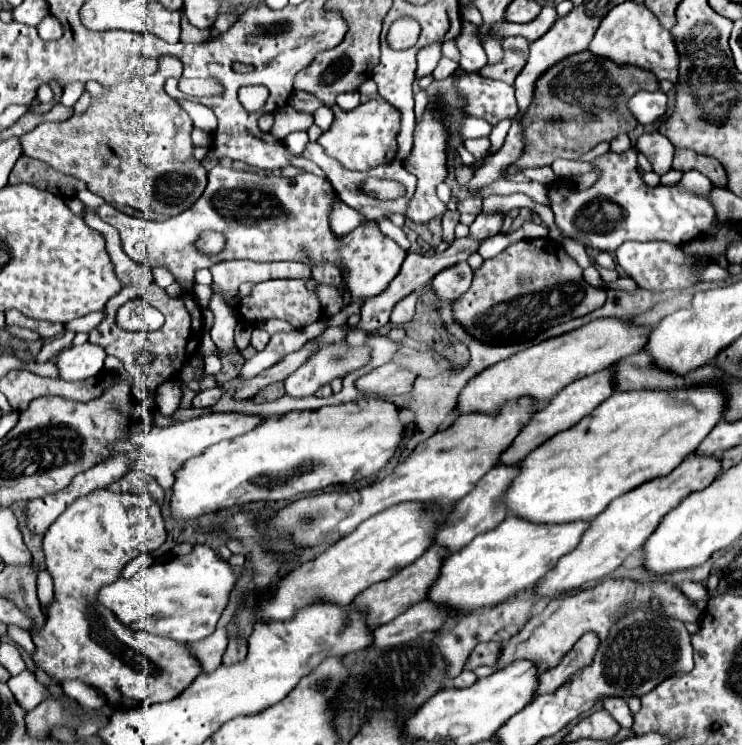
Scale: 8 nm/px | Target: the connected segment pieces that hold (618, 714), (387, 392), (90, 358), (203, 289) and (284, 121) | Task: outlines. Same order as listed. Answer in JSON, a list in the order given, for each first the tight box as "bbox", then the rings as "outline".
[{"bbox":[602,696,632,728],"outline":[[[606,696],[606,698],[602,698],[602,706],[620,722],[620,726],[624,726],[624,728],[632,726],[632,714],[630,714],[630,708],[624,698]]]},{"bbox":[356,364,414,398],"outline":[[[384,364],[380,368],[374,368],[370,374],[356,380],[356,388],[362,394],[388,398],[394,394],[406,394],[412,388],[414,374],[398,364]]]},{"bbox":[58,344,106,380],"outline":[[[82,344],[64,348],[58,354],[58,368],[62,380],[84,380],[102,372],[106,352],[96,344]]]},{"bbox":[194,286,212,308],"outline":[[[196,286],[196,290],[194,290],[194,294],[196,294],[196,302],[198,302],[198,306],[200,308],[206,308],[208,304],[210,304],[210,298],[212,298],[212,290],[210,290],[210,286]]]},{"bbox":[270,106,314,140],"outline":[[[284,106],[284,110],[276,110],[274,116],[276,116],[276,120],[274,120],[274,126],[270,132],[274,132],[282,140],[294,130],[308,130],[314,122],[312,114],[298,112],[292,106]]]}]

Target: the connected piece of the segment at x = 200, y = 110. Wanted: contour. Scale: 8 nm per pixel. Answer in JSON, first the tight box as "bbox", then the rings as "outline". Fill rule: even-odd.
{"bbox":[179,100,217,135],"outline":[[[179,100],[179,105],[188,113],[195,127],[212,135],[217,128],[217,118],[212,110],[200,103]]]}

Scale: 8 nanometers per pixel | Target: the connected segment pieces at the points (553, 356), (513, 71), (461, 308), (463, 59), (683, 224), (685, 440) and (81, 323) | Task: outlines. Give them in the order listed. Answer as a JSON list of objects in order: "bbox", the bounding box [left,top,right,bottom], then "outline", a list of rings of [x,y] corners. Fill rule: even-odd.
[{"bbox":[458,318,652,416],"outline":[[[598,318],[590,324],[584,324],[572,332],[566,332],[562,336],[544,340],[540,344],[528,346],[520,350],[518,354],[482,370],[474,378],[468,380],[468,384],[458,394],[458,416],[462,414],[488,414],[498,416],[500,408],[506,402],[520,400],[524,396],[534,398],[536,402],[550,402],[562,388],[566,388],[570,382],[584,378],[588,374],[600,372],[608,368],[612,362],[634,354],[636,350],[644,348],[644,342],[648,340],[648,330],[652,328],[638,328],[626,320],[618,318]]]},{"bbox":[480,38,528,84],"outline":[[[506,38],[502,48],[504,48],[504,58],[498,64],[486,64],[480,74],[484,78],[494,78],[502,80],[508,84],[514,84],[516,76],[528,62],[528,40],[526,38]]]},{"bbox":[454,238,606,344],"outline":[[[550,238],[538,240],[520,240],[508,248],[504,248],[498,256],[484,260],[484,264],[474,272],[472,286],[466,294],[462,294],[454,304],[454,318],[466,326],[470,334],[484,342],[504,344],[504,342],[520,342],[526,338],[536,336],[538,332],[568,322],[578,316],[586,316],[588,312],[600,308],[606,300],[606,290],[588,284],[582,274],[580,266],[574,258],[570,258],[564,246]]]},{"bbox":[456,22,486,72],"outline":[[[464,22],[460,34],[462,36],[456,40],[460,50],[460,66],[468,72],[478,72],[486,64],[486,52],[476,38],[476,26]]]},{"bbox":[548,148,716,254],"outline":[[[632,148],[622,154],[604,152],[590,164],[598,172],[598,180],[590,188],[576,188],[576,184],[566,178],[558,178],[548,186],[548,204],[558,228],[566,238],[574,238],[586,248],[614,254],[618,246],[630,240],[668,240],[682,246],[706,236],[716,222],[716,208],[708,198],[712,182],[698,170],[684,172],[678,184],[658,184],[650,188],[642,180],[642,170],[638,168]]]},{"bbox":[500,390,724,524],"outline":[[[640,390],[640,392],[614,392],[610,398],[606,398],[600,406],[596,406],[594,410],[592,410],[592,414],[588,414],[588,416],[584,416],[576,426],[572,426],[572,428],[568,428],[568,430],[562,430],[562,432],[558,432],[558,434],[554,434],[552,438],[548,438],[546,442],[542,442],[538,448],[534,448],[524,460],[520,460],[518,462],[518,474],[514,476],[514,480],[510,482],[510,486],[508,486],[508,490],[504,490],[504,496],[500,498],[500,502],[504,504],[504,508],[508,510],[508,512],[512,512],[512,516],[518,516],[518,518],[522,518],[522,520],[528,520],[528,522],[532,522],[532,524],[566,524],[566,522],[578,522],[578,520],[584,520],[584,522],[590,522],[592,518],[596,518],[602,510],[606,510],[606,506],[614,500],[614,498],[618,498],[618,496],[622,496],[622,494],[626,494],[626,492],[630,492],[630,490],[634,490],[636,486],[640,486],[640,484],[644,484],[644,482],[648,482],[648,480],[652,480],[652,478],[658,478],[658,476],[666,476],[668,472],[672,472],[688,454],[692,454],[694,450],[696,450],[696,446],[708,436],[708,432],[712,430],[712,426],[716,426],[716,422],[720,422],[722,420],[722,414],[720,414],[720,410],[724,410],[724,398],[720,398],[720,394],[716,394],[716,390]]]},{"bbox":[64,309,104,333],"outline":[[[104,309],[92,312],[86,316],[76,318],[67,323],[64,328],[66,331],[73,331],[75,333],[84,332],[89,333],[97,327],[104,318]]]}]

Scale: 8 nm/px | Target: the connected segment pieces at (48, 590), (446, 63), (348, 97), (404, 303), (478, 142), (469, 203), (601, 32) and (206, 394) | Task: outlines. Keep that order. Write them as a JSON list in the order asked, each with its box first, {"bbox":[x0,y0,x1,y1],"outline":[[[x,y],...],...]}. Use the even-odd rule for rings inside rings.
[{"bbox":[38,570,54,610],"outline":[[[44,570],[44,572],[38,574],[38,598],[40,598],[40,602],[42,602],[42,604],[40,604],[42,610],[48,608],[52,596],[54,596],[54,592],[52,592],[52,580],[50,580],[50,574]]]},{"bbox":[432,58,458,80],"outline":[[[442,58],[442,60],[438,62],[438,66],[436,66],[436,70],[432,72],[432,76],[434,76],[434,80],[446,80],[456,68],[458,68],[456,62],[452,62],[452,60],[448,60],[448,58]]]},{"bbox":[336,92,360,110],"outline":[[[358,92],[340,94],[340,98],[336,98],[336,104],[338,104],[342,110],[352,110],[352,108],[360,106],[360,94],[358,94]]]},{"bbox":[390,294,418,324],"outline":[[[410,294],[408,298],[400,300],[400,302],[394,306],[394,310],[392,310],[390,322],[392,322],[392,324],[404,324],[404,322],[410,322],[412,316],[414,316],[416,300],[418,300],[418,294]]]},{"bbox":[464,138,490,158],"outline":[[[474,138],[474,140],[466,140],[464,146],[468,148],[468,152],[470,152],[474,158],[480,158],[480,156],[486,152],[486,148],[490,146],[490,140],[488,140],[488,138]]]},{"bbox":[458,196,482,214],"outline":[[[468,196],[466,200],[458,202],[458,210],[460,212],[468,212],[468,214],[480,214],[482,212],[482,198]]]},{"bbox":[589,2,678,72],"outline":[[[624,2],[620,6],[614,6],[614,10],[610,10],[606,14],[600,28],[596,30],[596,36],[592,40],[592,44],[596,44],[596,48],[593,50],[590,45],[589,49],[596,55],[612,58],[614,62],[634,64],[644,70],[662,70],[662,72],[670,70],[670,72],[674,72],[678,66],[678,54],[676,54],[676,46],[672,42],[672,36],[668,30],[658,26],[658,22],[652,22],[652,20],[656,20],[654,14],[642,4]]]},{"bbox":[192,386,222,408],"outline":[[[216,386],[216,388],[210,388],[210,390],[202,390],[202,392],[198,392],[196,396],[194,396],[194,400],[192,400],[192,406],[194,408],[210,408],[210,406],[214,406],[216,402],[218,402],[218,398],[222,396],[222,388],[220,386]]]}]

